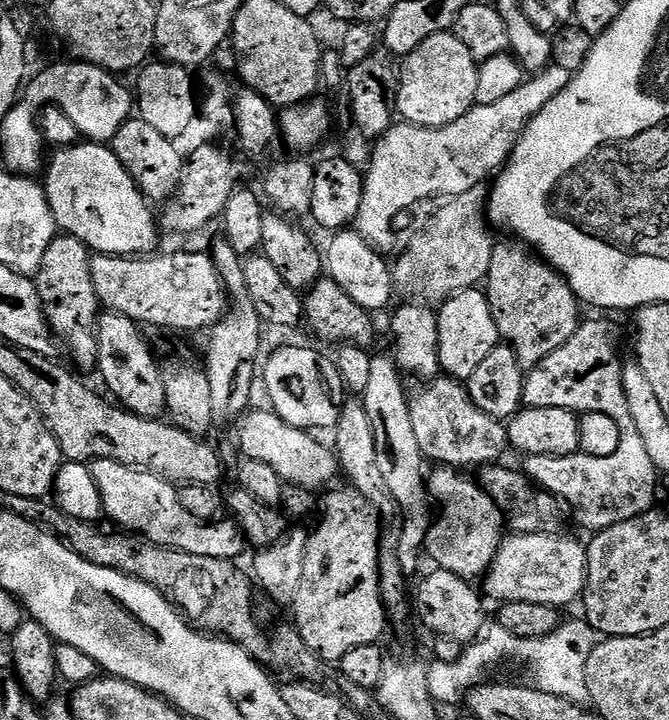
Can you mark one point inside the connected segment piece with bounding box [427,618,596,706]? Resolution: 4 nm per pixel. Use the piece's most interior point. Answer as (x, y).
(556, 664)

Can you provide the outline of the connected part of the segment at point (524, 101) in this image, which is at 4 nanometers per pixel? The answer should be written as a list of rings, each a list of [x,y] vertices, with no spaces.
[[[554,63],[548,65],[543,72],[525,79],[512,94],[499,99],[490,105],[476,104],[469,112],[462,114],[458,122],[441,128],[423,128],[417,124],[407,122],[397,123],[388,129],[388,133],[375,141],[372,152],[372,161],[366,168],[364,179],[364,194],[362,206],[356,215],[354,230],[381,254],[395,246],[396,240],[392,237],[392,223],[403,214],[407,208],[420,204],[423,200],[432,200],[435,196],[451,198],[458,194],[466,194],[466,190],[474,190],[474,186],[484,184],[487,176],[495,177],[507,165],[512,147],[516,145],[524,128],[543,108],[548,105],[572,81],[573,73],[562,69]]]

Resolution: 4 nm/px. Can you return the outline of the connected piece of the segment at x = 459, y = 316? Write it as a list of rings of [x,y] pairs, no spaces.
[[[479,287],[468,288],[451,296],[438,308],[438,358],[440,367],[449,377],[466,382],[478,365],[501,343],[498,326],[494,326],[494,314],[490,310],[487,295]]]

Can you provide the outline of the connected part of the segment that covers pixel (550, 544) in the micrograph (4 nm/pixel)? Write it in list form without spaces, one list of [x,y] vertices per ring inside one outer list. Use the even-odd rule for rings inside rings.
[[[522,532],[509,535],[500,544],[496,555],[483,577],[483,591],[493,596],[497,602],[532,602],[540,606],[548,606],[564,610],[567,604],[572,604],[584,595],[584,584],[588,580],[588,550],[583,543],[579,544],[572,536],[553,534],[550,532]]]

